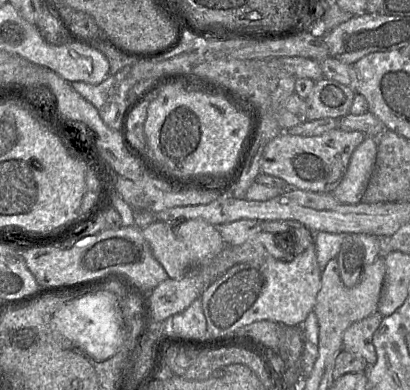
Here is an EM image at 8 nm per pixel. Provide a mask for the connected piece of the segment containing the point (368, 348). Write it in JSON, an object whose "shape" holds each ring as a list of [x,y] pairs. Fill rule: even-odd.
{"shape":[[[376,311],[364,319],[351,324],[343,333],[343,349],[363,358],[368,366],[373,365],[377,360],[372,341],[373,334],[382,319],[383,316]]]}

